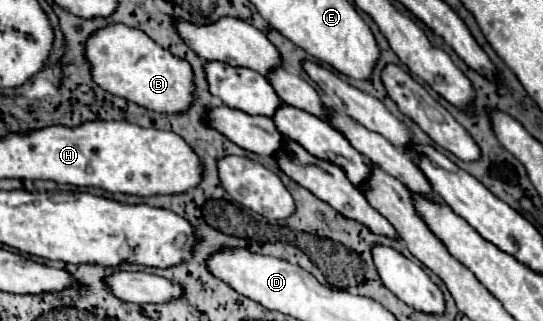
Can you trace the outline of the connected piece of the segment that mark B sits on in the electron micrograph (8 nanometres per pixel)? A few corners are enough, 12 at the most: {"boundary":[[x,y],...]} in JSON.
{"boundary":[[140,29],[84,43],[94,83],[156,113],[194,95],[190,63]]}

